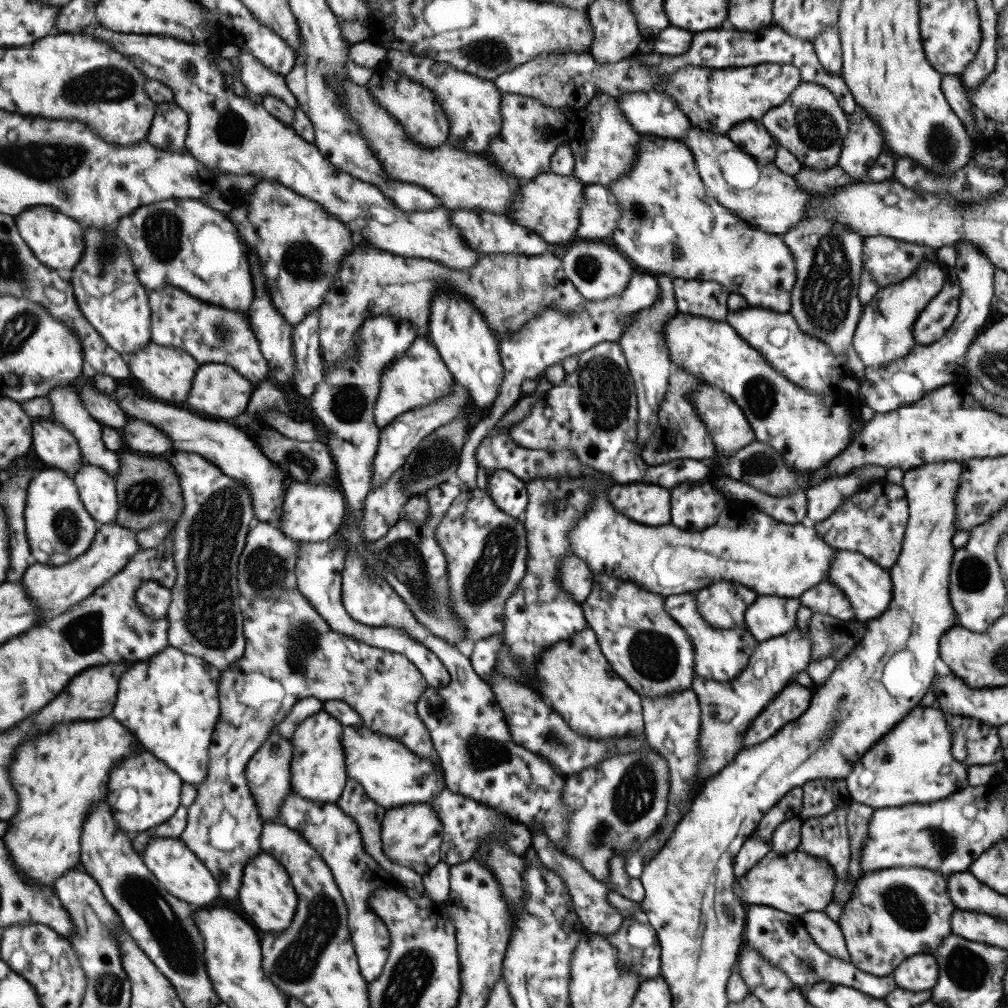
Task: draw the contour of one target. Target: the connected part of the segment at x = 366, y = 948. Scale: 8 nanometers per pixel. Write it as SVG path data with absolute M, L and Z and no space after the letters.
M288 794L276 818L279 824L291 831L297 831L325 862L331 872L343 902L347 908L347 928L354 948L361 978L368 985L378 978L390 952L390 938L383 921L371 911L367 899L377 888L400 890L399 883L385 873L371 856L365 853L357 825L335 803L307 800L295 794Z

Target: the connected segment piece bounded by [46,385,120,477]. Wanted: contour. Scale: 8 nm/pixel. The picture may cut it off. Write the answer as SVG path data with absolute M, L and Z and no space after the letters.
M69 385L55 386L46 394L46 398L51 405L51 414L48 418L59 424L59 427L65 428L75 438L82 460L91 466L104 470L109 476L115 477L120 470L120 456L118 452L105 448L100 439L102 430L100 423L87 414L87 410L83 408L83 404L81 404L74 388Z

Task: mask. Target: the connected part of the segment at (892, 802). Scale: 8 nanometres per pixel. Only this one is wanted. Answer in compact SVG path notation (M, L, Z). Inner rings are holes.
M914 706L887 734L883 735L850 768L844 778L851 801L864 804L871 809L902 807L911 803L927 803L939 800L950 792L958 791L967 785L966 767L953 760L950 753L951 729L945 722L939 708Z

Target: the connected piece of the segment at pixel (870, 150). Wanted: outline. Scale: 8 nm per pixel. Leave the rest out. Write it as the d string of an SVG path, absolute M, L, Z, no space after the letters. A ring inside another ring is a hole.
M856 108L848 115L848 133L836 164L851 178L861 178L883 148L883 137L876 122Z

